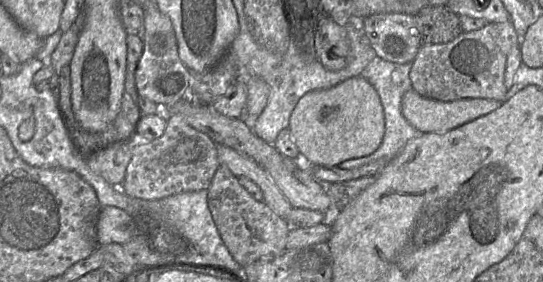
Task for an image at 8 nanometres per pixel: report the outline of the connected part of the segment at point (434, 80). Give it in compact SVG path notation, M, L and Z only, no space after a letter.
M511 21L491 22L479 30L463 31L447 43L422 44L412 62L412 89L423 97L444 102L465 98L505 102L507 58L512 47L517 45L518 36Z

